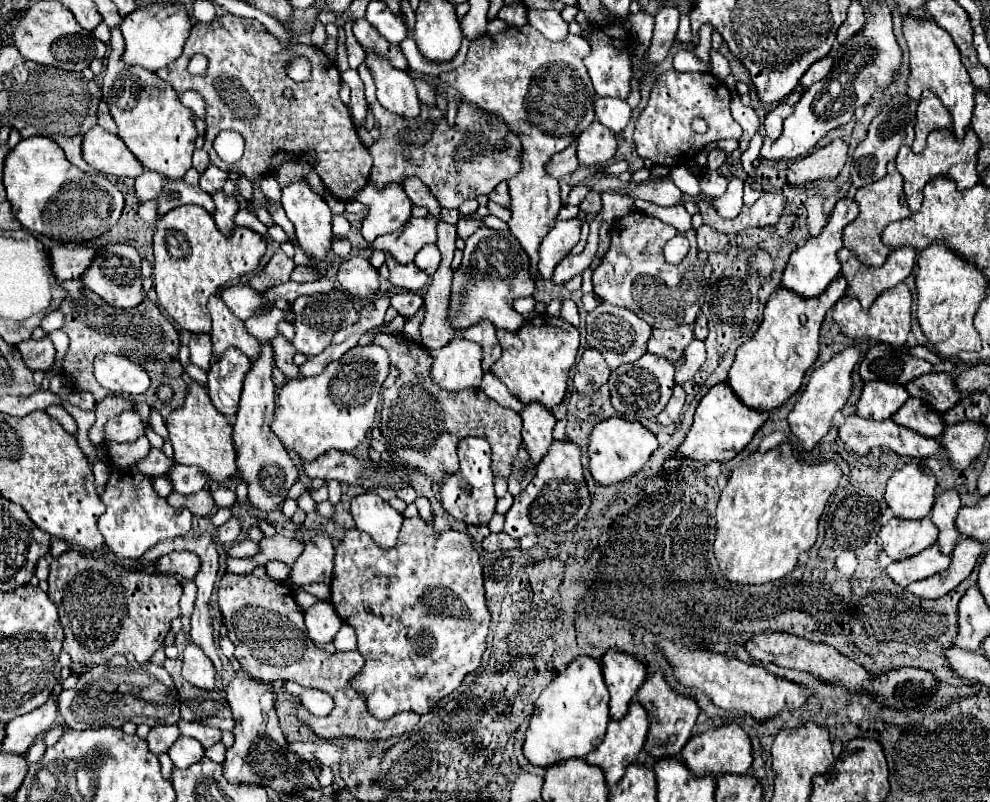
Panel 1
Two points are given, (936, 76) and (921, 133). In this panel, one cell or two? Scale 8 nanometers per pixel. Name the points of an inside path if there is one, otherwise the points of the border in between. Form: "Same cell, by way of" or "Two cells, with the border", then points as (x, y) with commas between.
Two cells, with the border (918, 102), (926, 90), (932, 91), (937, 95), (941, 103), (951, 114), (951, 131)

